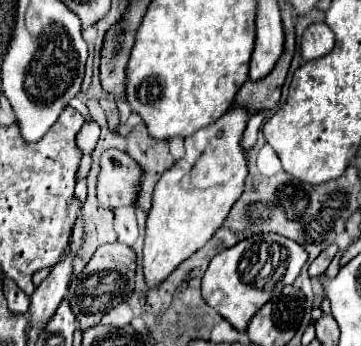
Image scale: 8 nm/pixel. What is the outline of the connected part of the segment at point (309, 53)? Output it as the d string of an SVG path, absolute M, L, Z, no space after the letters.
M311 24L303 32L301 40L301 54L305 60L315 60L329 54L335 46L335 34L329 30L327 24Z

